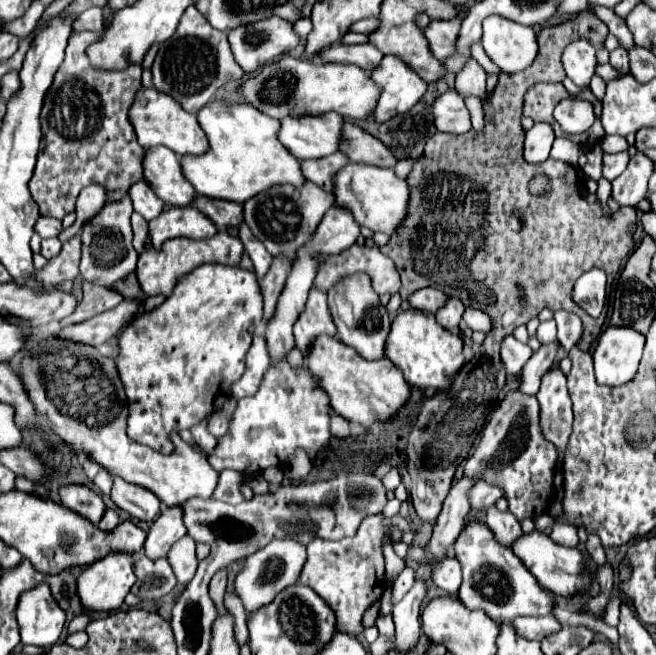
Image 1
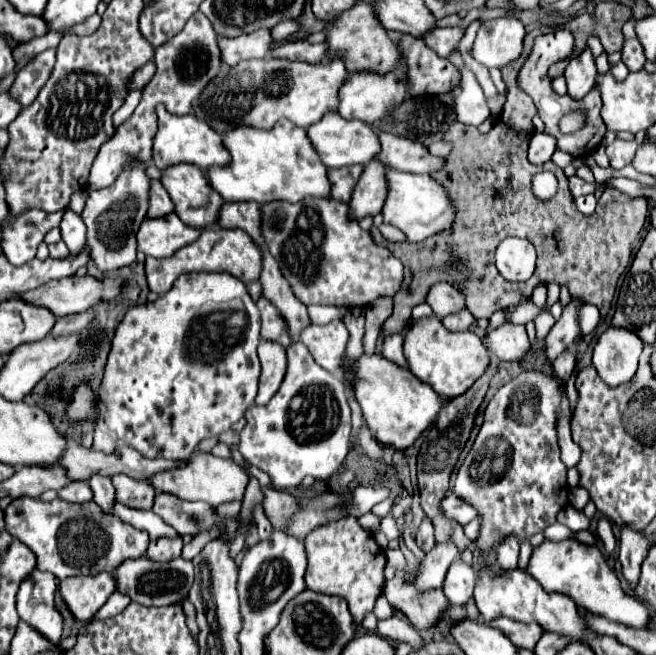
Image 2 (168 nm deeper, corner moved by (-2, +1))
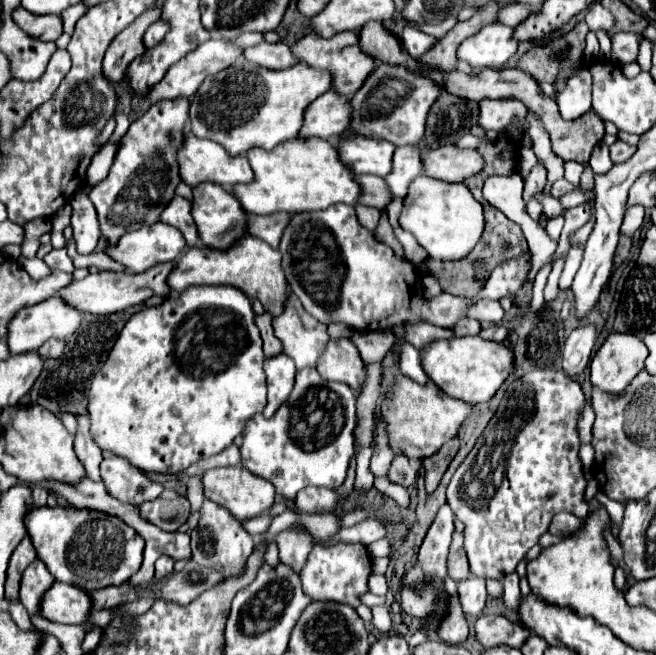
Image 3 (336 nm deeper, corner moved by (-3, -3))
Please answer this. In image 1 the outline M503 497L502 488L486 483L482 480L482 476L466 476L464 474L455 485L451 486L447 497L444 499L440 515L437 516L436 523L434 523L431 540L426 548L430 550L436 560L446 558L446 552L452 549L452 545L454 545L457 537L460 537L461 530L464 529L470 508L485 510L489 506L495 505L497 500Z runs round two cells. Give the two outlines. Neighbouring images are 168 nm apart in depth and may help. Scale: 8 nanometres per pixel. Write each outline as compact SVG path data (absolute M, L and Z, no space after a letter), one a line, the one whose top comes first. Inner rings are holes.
M464 474L455 485L451 486L444 499L440 515L434 523L431 540L426 546L436 560L446 558L446 552L452 549L457 537L460 537L470 511L470 489L478 481L482 481L482 476Z
M483 480L478 481L477 484L470 489L470 508L485 510L489 508L489 506L495 505L497 500L503 497L504 492L502 492L502 488L486 483L486 481Z

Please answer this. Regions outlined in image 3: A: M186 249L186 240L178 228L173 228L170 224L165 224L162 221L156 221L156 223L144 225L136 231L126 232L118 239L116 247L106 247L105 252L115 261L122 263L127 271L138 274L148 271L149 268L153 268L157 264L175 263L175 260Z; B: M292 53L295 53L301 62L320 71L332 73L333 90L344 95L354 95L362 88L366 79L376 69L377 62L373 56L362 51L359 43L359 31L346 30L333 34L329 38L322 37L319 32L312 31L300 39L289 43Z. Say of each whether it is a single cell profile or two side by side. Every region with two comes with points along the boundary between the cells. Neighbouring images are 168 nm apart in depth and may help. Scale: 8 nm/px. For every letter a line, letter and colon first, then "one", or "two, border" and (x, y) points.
A: one
B: one

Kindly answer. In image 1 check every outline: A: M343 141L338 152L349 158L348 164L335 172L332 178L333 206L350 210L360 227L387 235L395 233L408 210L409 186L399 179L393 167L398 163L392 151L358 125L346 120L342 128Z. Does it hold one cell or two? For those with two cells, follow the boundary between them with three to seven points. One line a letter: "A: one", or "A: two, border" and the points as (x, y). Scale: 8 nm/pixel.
A: two, border (349, 162), (371, 165), (392, 168)

